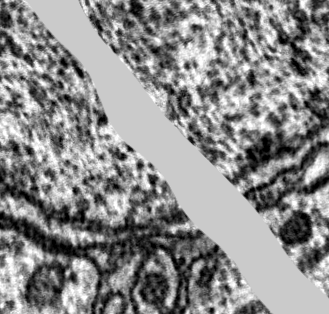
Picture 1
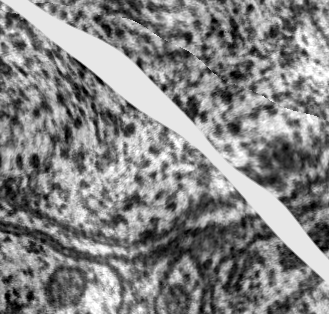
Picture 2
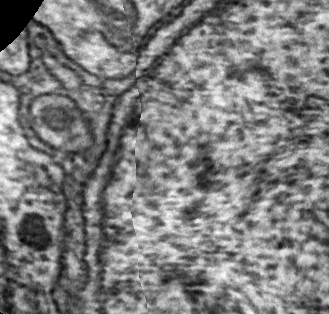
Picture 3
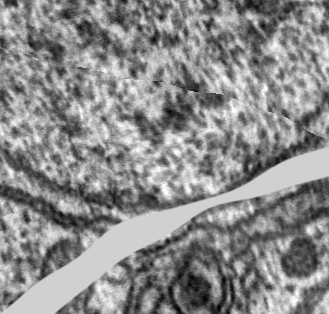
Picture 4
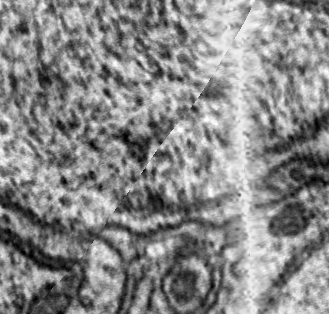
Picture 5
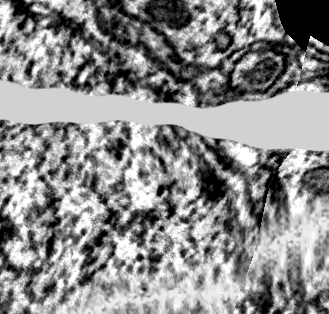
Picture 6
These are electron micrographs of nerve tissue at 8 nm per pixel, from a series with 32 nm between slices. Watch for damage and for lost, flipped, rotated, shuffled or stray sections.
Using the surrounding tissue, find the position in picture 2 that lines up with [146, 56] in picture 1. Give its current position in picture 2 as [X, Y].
[161, 62]

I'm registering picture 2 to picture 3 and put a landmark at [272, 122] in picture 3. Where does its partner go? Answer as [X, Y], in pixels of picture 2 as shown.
[105, 102]

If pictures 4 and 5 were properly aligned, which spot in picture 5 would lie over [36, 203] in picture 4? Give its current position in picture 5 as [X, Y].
[24, 244]

